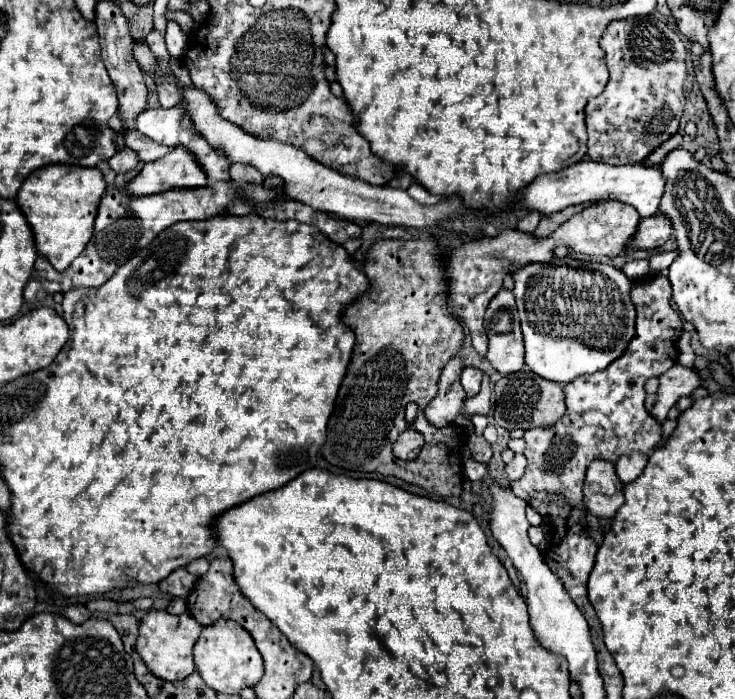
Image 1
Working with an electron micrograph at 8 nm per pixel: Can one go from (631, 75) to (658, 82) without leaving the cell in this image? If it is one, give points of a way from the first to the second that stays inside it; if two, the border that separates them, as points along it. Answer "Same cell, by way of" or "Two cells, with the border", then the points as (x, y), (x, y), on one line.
Same cell, by way of (655, 79)

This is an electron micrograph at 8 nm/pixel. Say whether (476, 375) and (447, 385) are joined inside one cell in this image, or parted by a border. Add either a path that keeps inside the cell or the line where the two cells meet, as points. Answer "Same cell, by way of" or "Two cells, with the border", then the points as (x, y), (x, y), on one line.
Two cells, with the border (465, 367), (461, 375), (461, 383), (467, 397)

